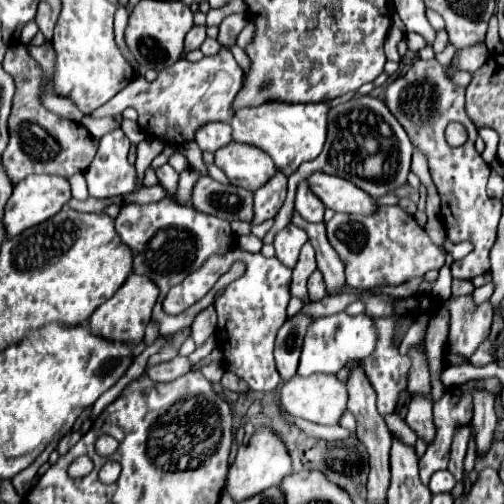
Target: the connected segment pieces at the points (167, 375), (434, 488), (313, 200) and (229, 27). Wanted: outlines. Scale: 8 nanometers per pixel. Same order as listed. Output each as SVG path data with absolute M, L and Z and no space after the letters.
M176 357L172 361L168 361L168 363L160 363L156 367L148 367L146 375L150 379L154 379L154 381L172 381L176 377L182 377L182 375L190 373L192 367L194 365L190 363L188 357Z
M438 471L438 473L432 475L428 487L430 487L432 495L438 495L438 493L448 493L448 491L452 491L454 485L456 485L456 479L454 479L448 471Z
M302 181L298 185L298 193L296 193L296 213L302 215L302 219L310 221L310 223L322 223L324 221L324 203L320 203L320 199L308 189L308 183Z
M230 15L226 17L222 23L220 23L220 35L218 35L218 41L220 45L234 45L236 43L236 35L244 29L246 25L246 15Z

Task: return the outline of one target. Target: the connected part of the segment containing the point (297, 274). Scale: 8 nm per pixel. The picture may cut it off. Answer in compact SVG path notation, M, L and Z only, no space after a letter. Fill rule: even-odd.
M306 243L300 251L300 257L292 269L292 287L290 287L290 293L294 297L300 297L304 299L306 303L308 301L308 291L306 291L306 281L308 281L308 275L312 275L316 271L316 259L314 259L314 247L310 243Z

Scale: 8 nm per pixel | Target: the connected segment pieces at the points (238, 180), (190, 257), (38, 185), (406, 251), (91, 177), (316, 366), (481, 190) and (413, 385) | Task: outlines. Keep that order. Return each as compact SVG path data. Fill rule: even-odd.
M234 141L214 153L214 163L226 173L232 185L250 191L260 189L276 173L272 159L264 151Z
M166 197L158 203L148 203L148 205L122 205L120 215L116 217L116 231L134 253L134 273L150 277L160 287L160 297L152 315L152 319L160 325L160 335L172 335L184 327L190 327L194 317L210 303L214 303L216 293L234 281L232 277L226 277L226 275L220 277L220 281L200 303L196 303L194 307L188 307L180 315L168 315L162 311L162 301L166 291L172 285L178 285L180 281L184 281L184 277L190 271L196 271L198 267L202 267L202 263L212 253L220 253L222 249L228 249L228 245L234 241L230 223L226 223L224 219L216 219L212 215L204 215L190 207L176 205Z
M28 175L28 179L14 185L14 193L4 211L4 225L8 235L18 235L28 227L34 227L52 215L56 215L72 199L68 179L60 175Z
M398 205L380 207L376 215L336 213L326 221L326 237L346 265L346 283L352 289L400 285L410 277L424 275L426 271L440 269L444 265L442 247L434 245L416 219Z
M114 129L100 139L100 149L86 171L90 197L116 197L138 189L136 167L128 163L130 139Z
M346 313L320 317L312 323L312 327L306 333L298 375L300 377L308 377L314 373L336 375L352 359L364 359L372 355L374 347L376 347L376 327L374 327L374 321L366 313L356 315L356 317L350 317Z
M418 59L406 75L390 83L390 87L386 89L386 105L392 111L392 115L400 121L400 125L406 129L410 141L416 147L420 147L428 157L430 175L442 199L440 215L446 227L446 235L452 239L452 243L474 243L474 251L470 255L452 263L452 277L472 279L476 275L490 273L490 249L496 241L502 201L490 199L486 195L490 165L474 149L478 133L464 111L464 87L452 83L446 77L446 69L436 59ZM452 121L458 121L468 129L468 141L462 147L450 147L444 139L444 129Z
M412 346L408 351L408 355L412 359L412 367L408 375L407 391L412 397L414 395L424 395L432 401L430 374L421 350L417 346Z

